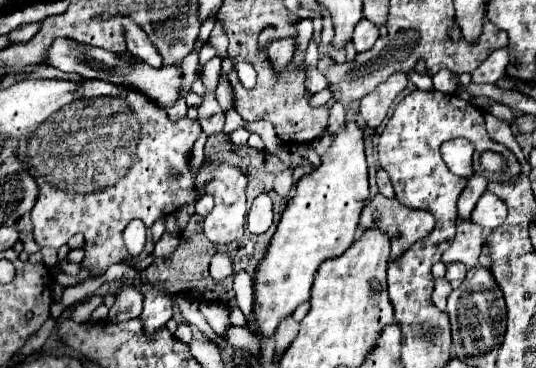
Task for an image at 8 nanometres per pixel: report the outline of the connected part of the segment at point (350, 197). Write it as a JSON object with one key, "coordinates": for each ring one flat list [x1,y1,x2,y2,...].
{"coordinates":[[352,116,334,136,332,146,322,156,322,164,298,180,296,196,286,206,268,252,258,264,254,282,254,314,262,336,272,336,278,324,288,318,298,304,310,298,312,280,318,266,326,258,336,258,352,246,358,218,368,196,364,132,358,118]]}

